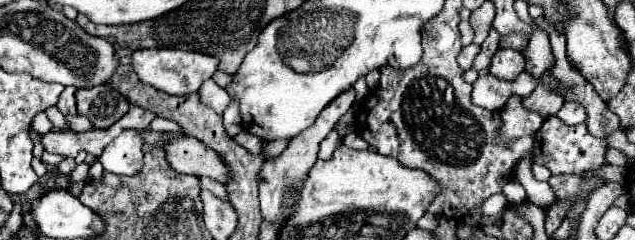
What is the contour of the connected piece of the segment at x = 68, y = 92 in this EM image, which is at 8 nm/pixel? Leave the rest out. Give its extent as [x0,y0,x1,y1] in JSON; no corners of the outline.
[57,86,75,114]

